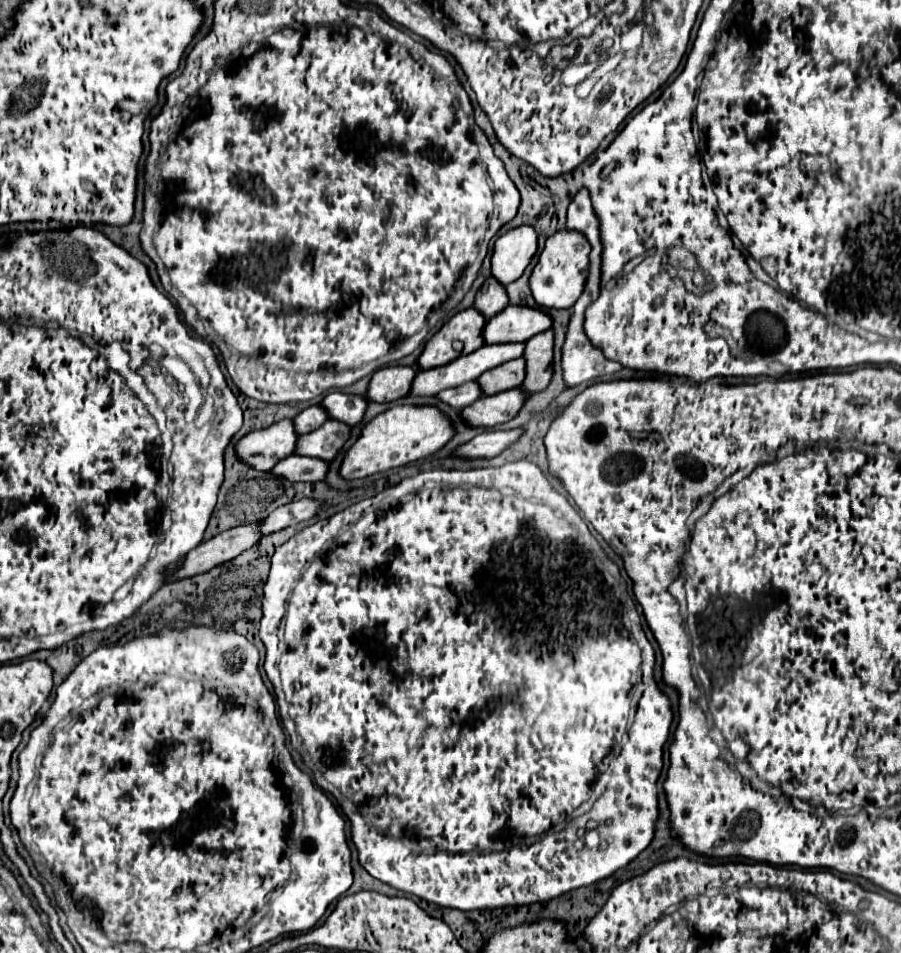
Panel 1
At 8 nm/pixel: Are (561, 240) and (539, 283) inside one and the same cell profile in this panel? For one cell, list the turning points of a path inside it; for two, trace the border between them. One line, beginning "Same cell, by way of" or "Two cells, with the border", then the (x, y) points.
Same cell, by way of (545, 260), (542, 276)

